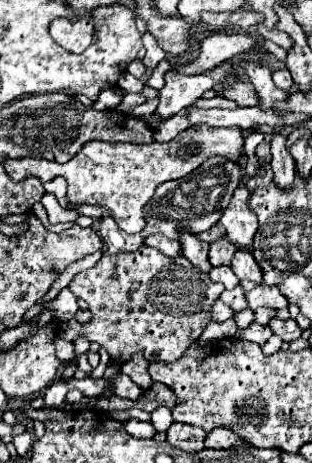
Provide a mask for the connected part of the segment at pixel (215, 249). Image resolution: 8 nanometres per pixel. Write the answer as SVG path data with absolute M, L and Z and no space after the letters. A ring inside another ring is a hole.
M219 238L211 242L211 250L209 250L211 266L229 266L235 250L237 248L231 242L227 242L227 238Z

